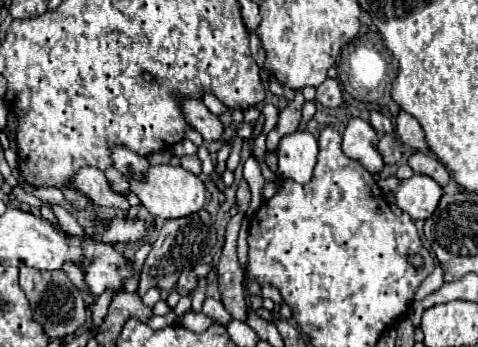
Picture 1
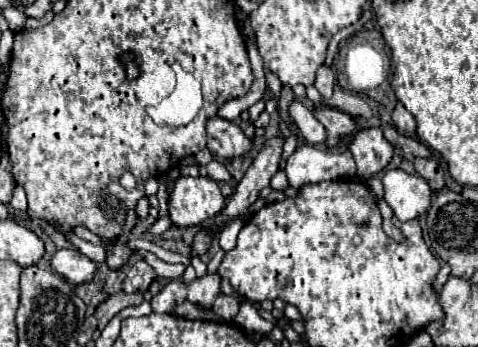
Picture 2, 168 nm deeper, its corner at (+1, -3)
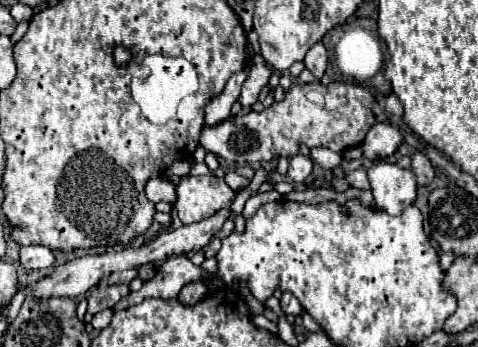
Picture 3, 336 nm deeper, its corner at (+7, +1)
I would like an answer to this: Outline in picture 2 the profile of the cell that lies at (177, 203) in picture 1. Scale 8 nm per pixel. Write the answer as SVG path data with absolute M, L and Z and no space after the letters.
M179 177L169 199L169 215L175 225L191 227L215 217L223 205L225 197L211 177Z

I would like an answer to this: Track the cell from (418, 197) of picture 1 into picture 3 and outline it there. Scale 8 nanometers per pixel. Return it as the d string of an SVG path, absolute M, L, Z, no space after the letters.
M379 161L369 171L369 183L377 209L389 215L401 215L417 199L417 179L413 171L401 169L395 163Z

